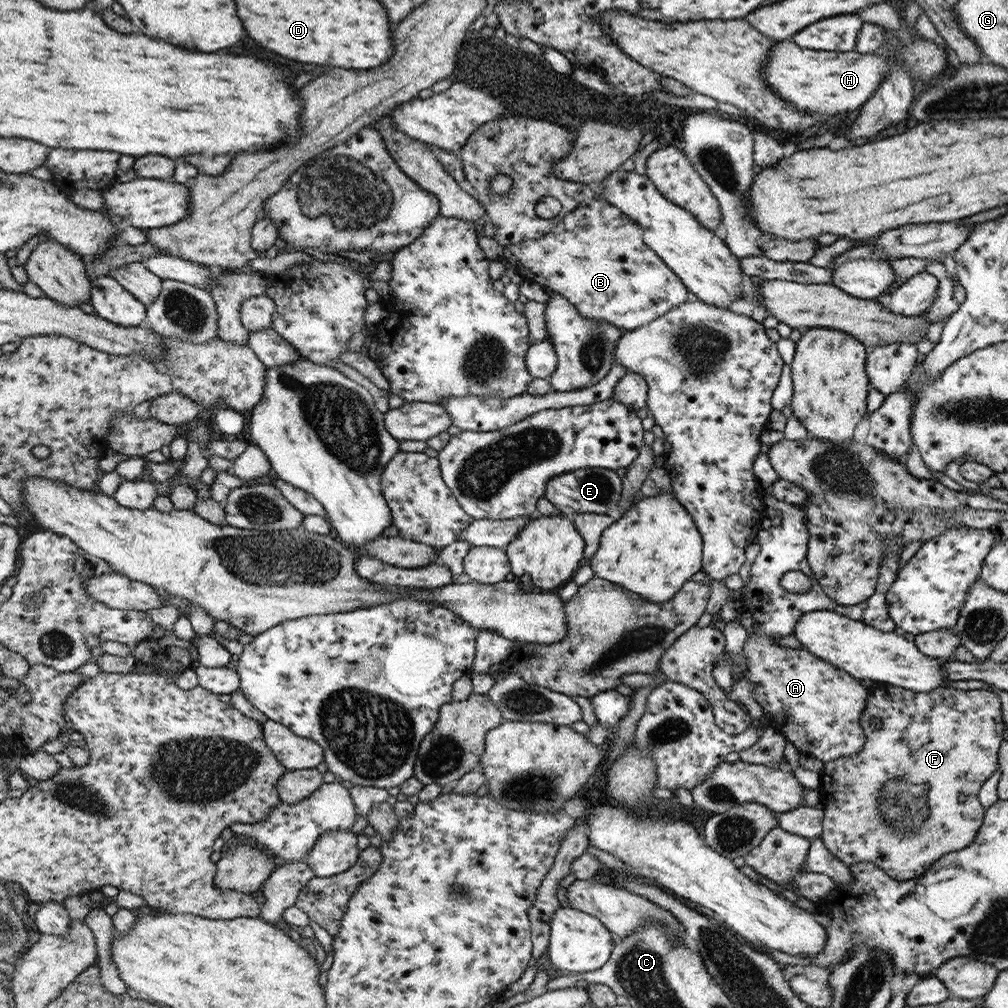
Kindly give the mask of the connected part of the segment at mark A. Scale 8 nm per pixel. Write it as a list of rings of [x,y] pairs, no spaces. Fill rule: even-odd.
[[[757,632],[748,636],[744,646],[743,654],[748,659],[748,665],[741,668],[741,674],[747,676],[753,684],[756,701],[762,706],[763,712],[771,716],[769,723],[778,726],[778,731],[798,748],[800,754],[816,757],[826,764],[836,759],[858,755],[863,750],[866,746],[866,733],[860,720],[866,710],[869,688],[864,688],[851,673],[837,669],[806,649],[778,646],[772,637],[766,634]]]

